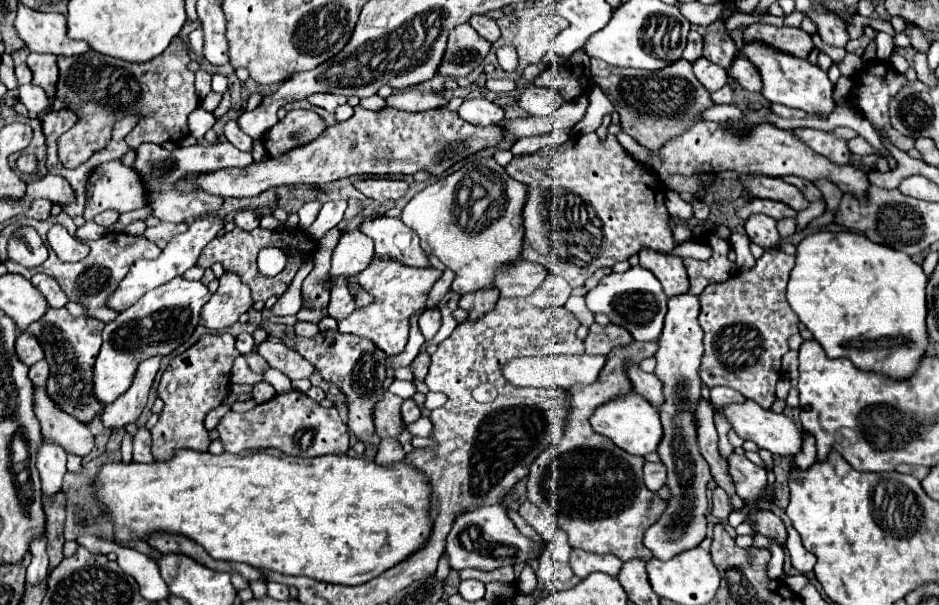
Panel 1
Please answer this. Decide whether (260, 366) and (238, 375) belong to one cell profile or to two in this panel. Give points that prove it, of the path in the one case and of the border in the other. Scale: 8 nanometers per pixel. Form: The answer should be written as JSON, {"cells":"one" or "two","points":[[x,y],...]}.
{"cells":"two","points":[[244,356],[246,358],[247,364],[250,366],[251,372],[262,375]]}

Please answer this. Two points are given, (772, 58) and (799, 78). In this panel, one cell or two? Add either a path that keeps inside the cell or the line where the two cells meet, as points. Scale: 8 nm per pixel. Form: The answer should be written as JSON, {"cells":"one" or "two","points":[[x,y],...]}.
{"cells":"one","points":[[781,58]]}

